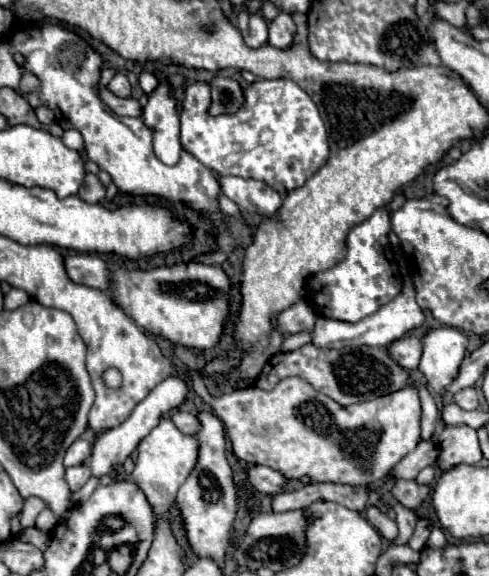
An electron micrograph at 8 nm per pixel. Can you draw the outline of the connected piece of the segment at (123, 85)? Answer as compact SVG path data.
M122 72L114 74L114 78L108 84L108 90L120 98L130 98L130 82L128 82L126 74L122 74Z

